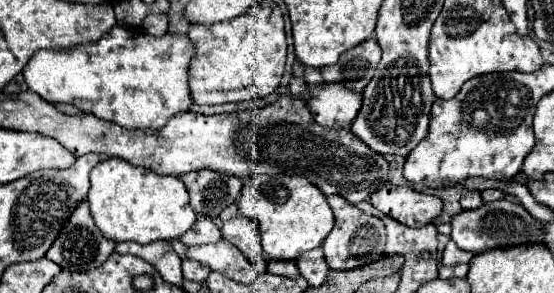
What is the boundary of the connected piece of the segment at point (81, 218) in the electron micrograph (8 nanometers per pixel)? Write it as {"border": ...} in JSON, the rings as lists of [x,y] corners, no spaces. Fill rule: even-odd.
{"border":[[[82,203],[70,217],[70,223],[66,223],[62,227],[62,233],[58,235],[58,241],[50,247],[50,251],[46,253],[46,257],[50,261],[54,261],[56,265],[60,265],[62,269],[68,269],[68,271],[90,271],[90,269],[96,269],[98,265],[102,265],[114,251],[114,243],[112,241],[106,241],[102,237],[102,233],[98,233],[98,227],[94,225],[92,217],[90,217],[90,211],[88,211],[88,205]]]}

